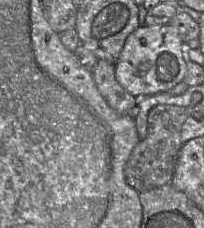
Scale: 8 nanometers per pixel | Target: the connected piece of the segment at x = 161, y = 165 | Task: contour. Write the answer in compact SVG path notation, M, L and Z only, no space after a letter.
M158 105L148 114L147 136L133 149L125 166L128 185L141 193L171 183L182 147L181 129L187 119L186 109L173 105Z

